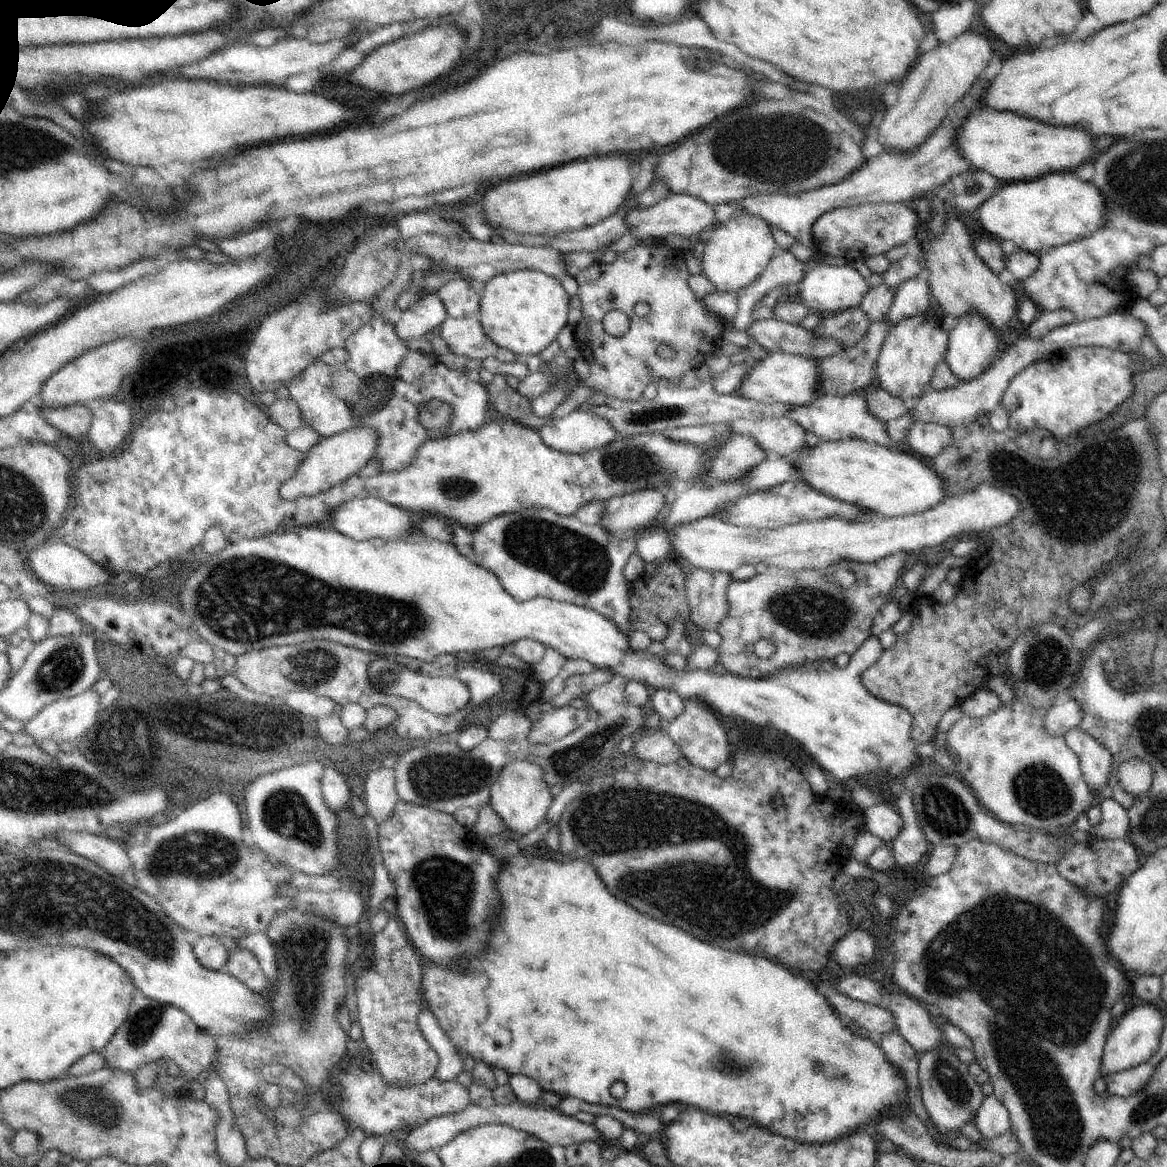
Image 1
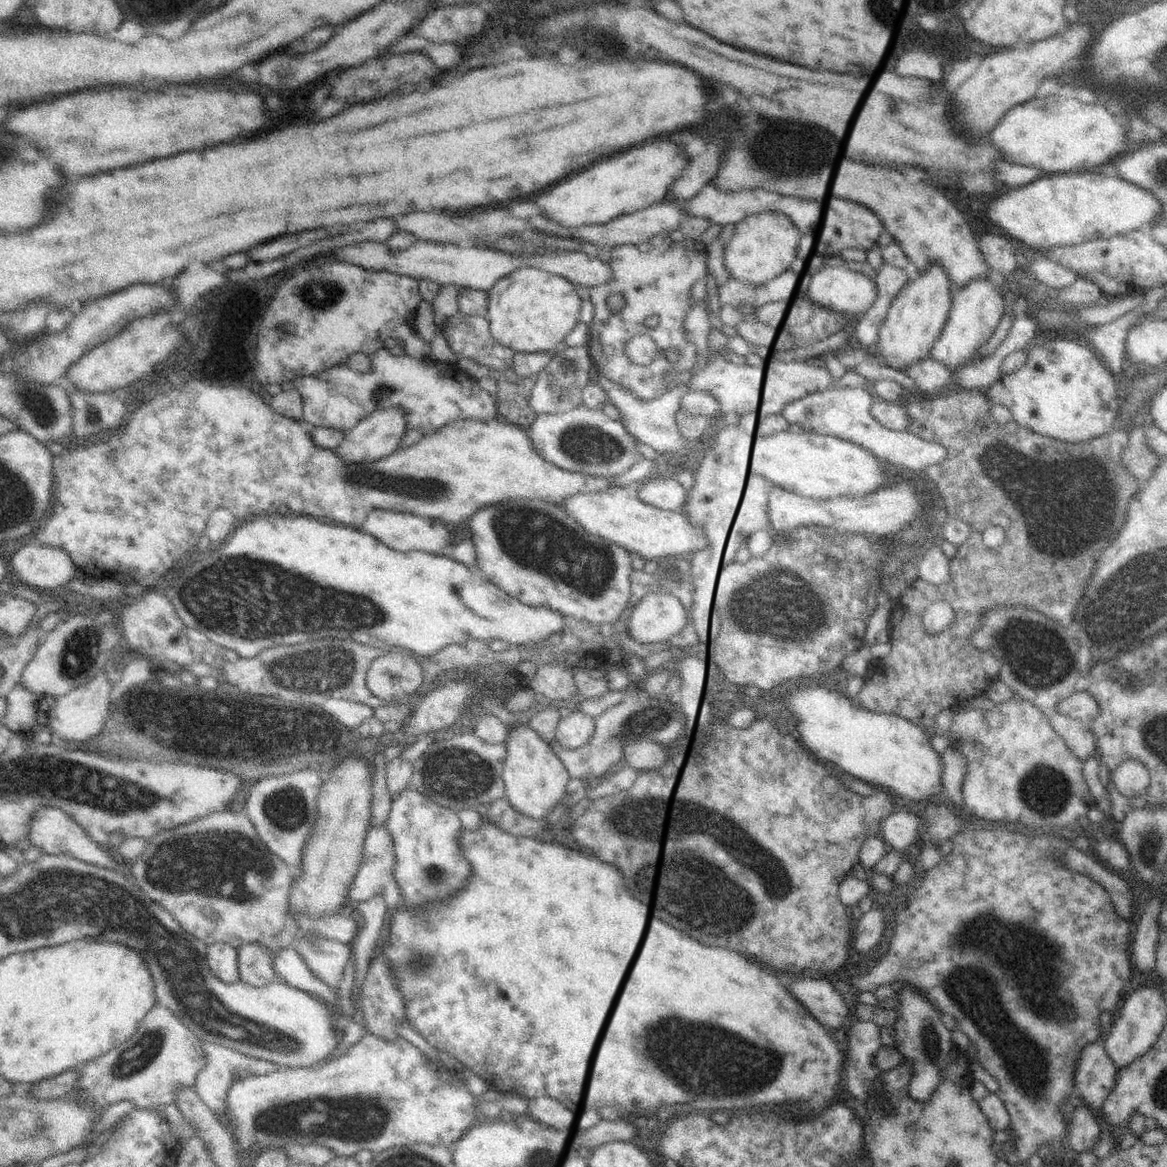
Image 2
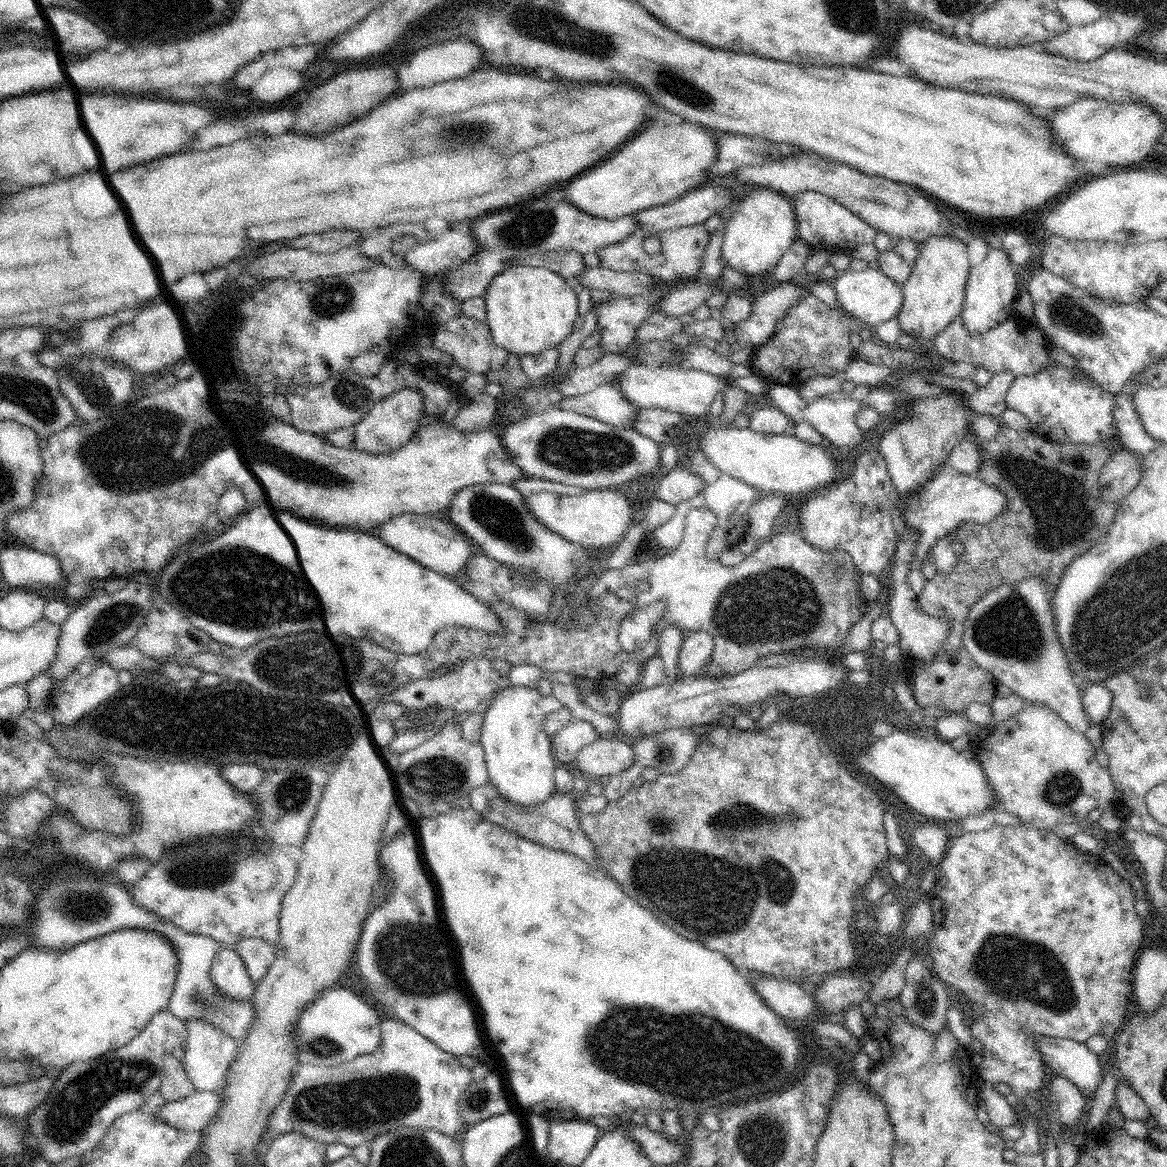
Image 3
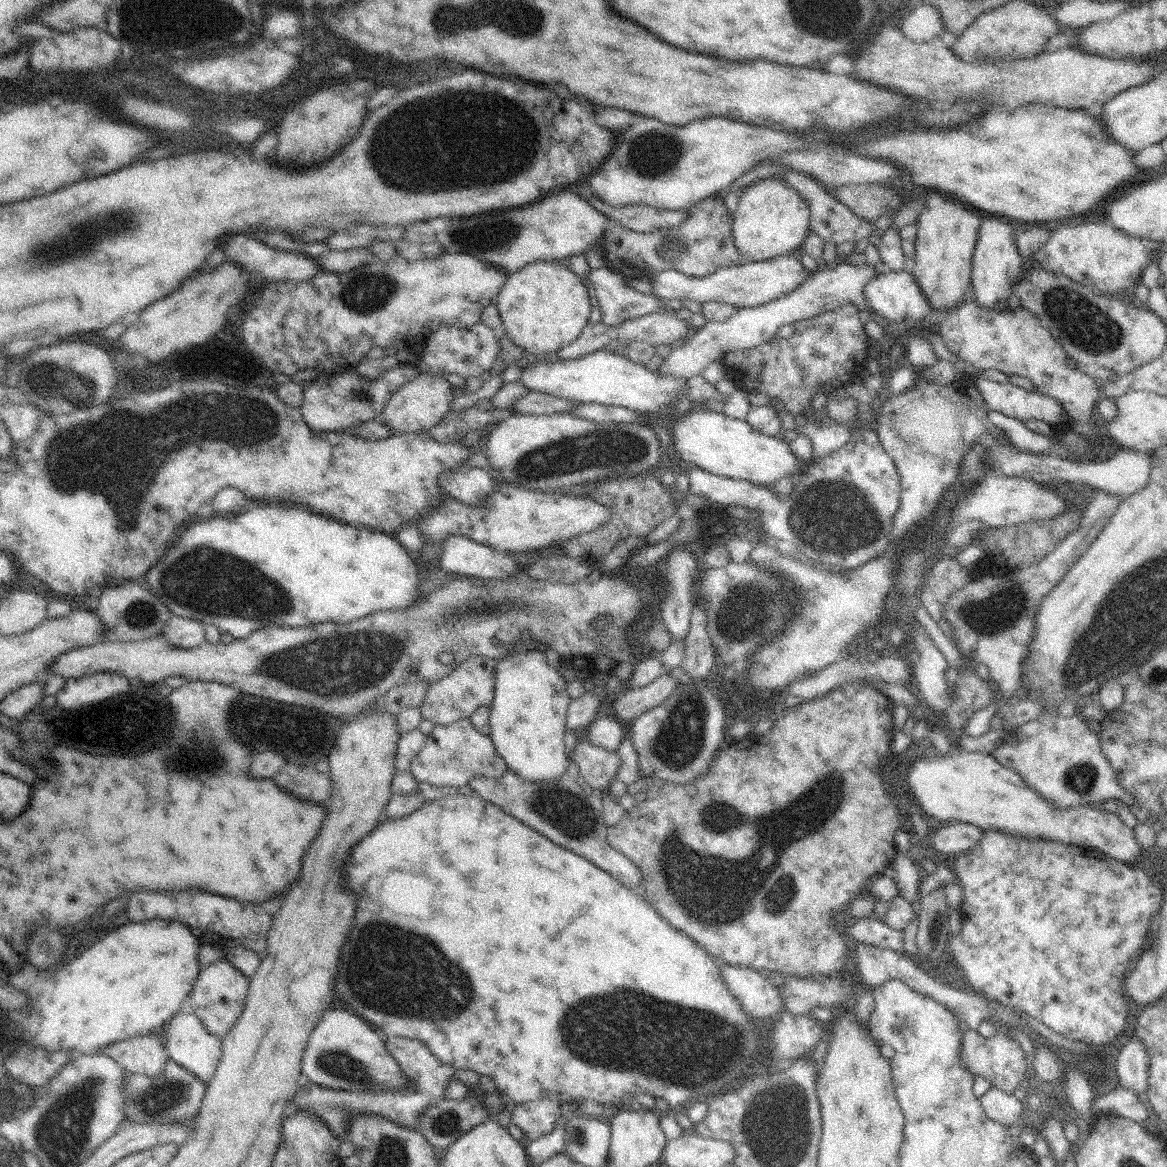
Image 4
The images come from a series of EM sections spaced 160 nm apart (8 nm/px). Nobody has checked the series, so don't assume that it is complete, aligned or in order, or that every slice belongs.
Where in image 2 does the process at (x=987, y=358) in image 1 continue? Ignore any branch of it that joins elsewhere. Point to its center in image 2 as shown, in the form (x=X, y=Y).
(x=975, y=311)

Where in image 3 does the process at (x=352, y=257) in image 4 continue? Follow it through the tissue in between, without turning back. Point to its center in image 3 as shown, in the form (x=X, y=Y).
(x=372, y=248)

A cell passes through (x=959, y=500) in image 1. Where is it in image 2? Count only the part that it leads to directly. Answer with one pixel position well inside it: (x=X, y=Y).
(x=619, y=515)

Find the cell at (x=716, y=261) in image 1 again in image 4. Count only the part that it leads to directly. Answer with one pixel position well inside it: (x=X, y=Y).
(x=773, y=220)

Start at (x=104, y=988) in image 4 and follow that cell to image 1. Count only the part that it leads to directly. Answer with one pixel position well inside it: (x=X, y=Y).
(x=29, y=1015)

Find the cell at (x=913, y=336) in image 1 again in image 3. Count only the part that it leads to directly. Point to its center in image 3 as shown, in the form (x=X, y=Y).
(x=934, y=294)

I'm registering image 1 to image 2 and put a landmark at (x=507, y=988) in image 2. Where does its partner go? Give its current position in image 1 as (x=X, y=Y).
(x=497, y=985)

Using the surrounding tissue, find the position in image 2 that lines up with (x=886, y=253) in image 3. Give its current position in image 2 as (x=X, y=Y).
(x=877, y=249)

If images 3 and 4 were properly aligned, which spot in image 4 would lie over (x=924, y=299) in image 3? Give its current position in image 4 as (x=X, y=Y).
(x=926, y=298)

